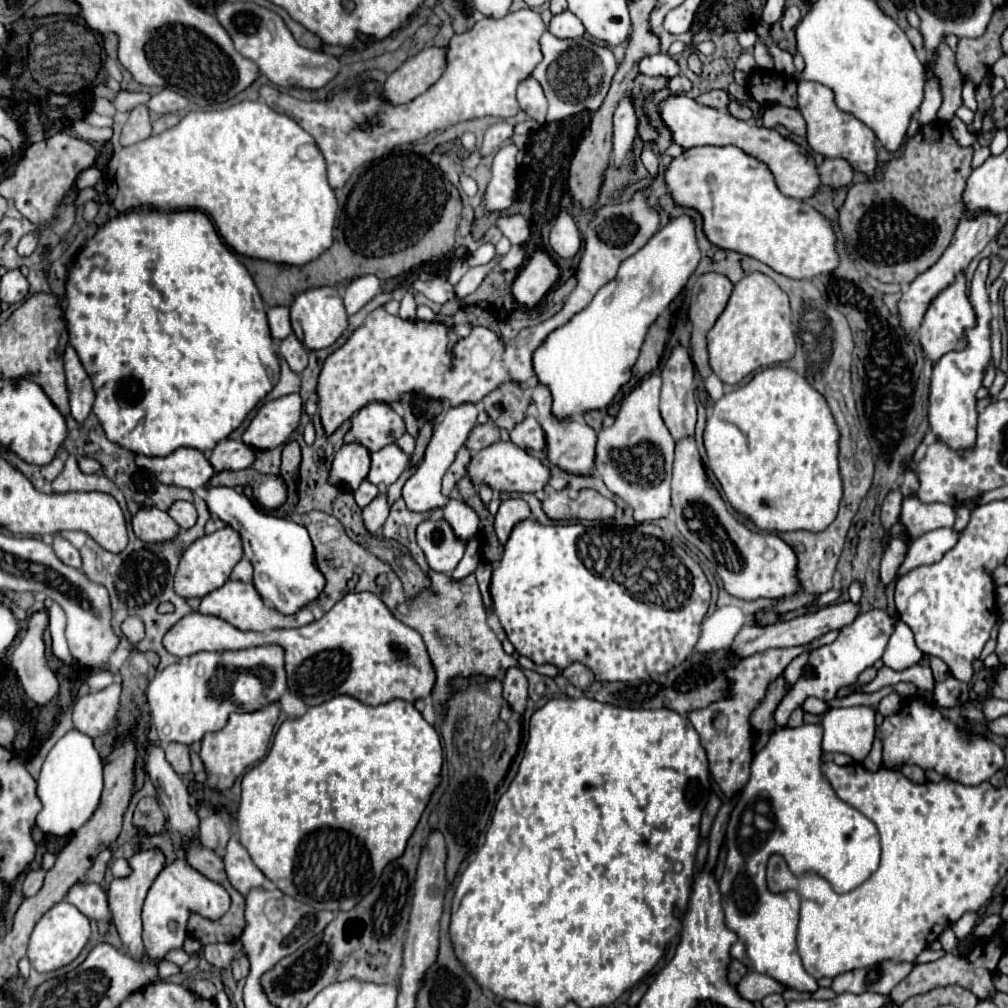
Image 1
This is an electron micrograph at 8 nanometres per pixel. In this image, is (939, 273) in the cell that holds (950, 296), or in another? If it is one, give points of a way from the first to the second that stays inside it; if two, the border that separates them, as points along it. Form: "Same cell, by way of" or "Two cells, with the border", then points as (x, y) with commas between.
Two cells, with the border (915, 337), (923, 322), (928, 304), (931, 303), (933, 297), (943, 291), (945, 287), (951, 285), (952, 280), (955, 280), (955, 275), (965, 271)

